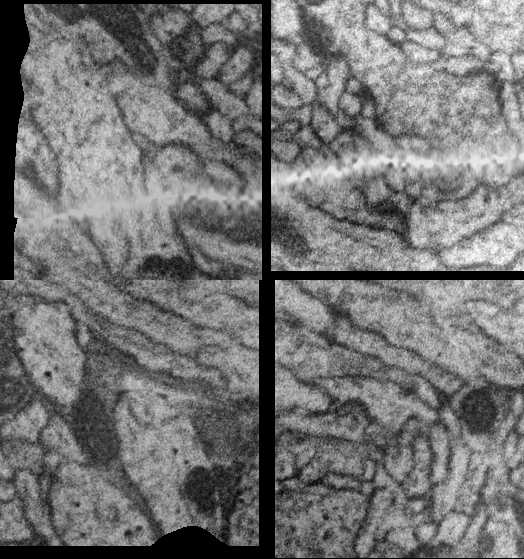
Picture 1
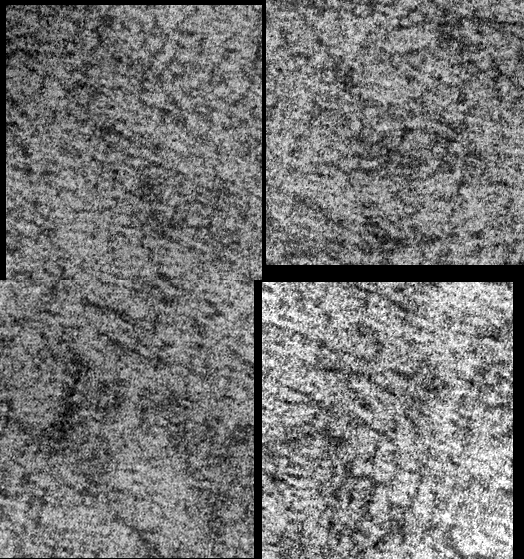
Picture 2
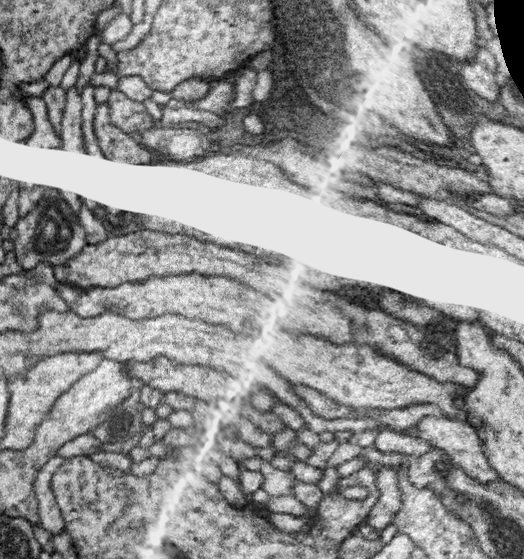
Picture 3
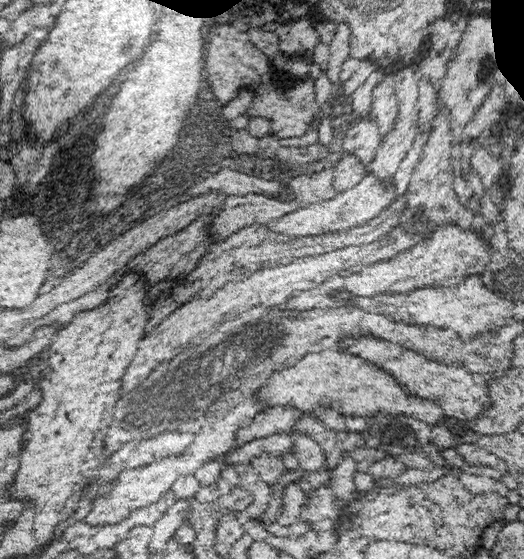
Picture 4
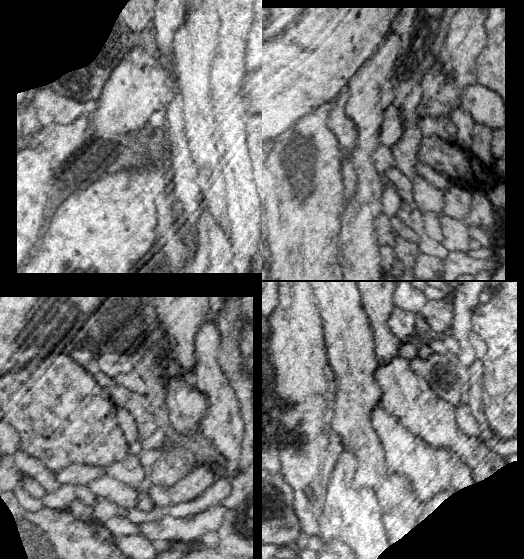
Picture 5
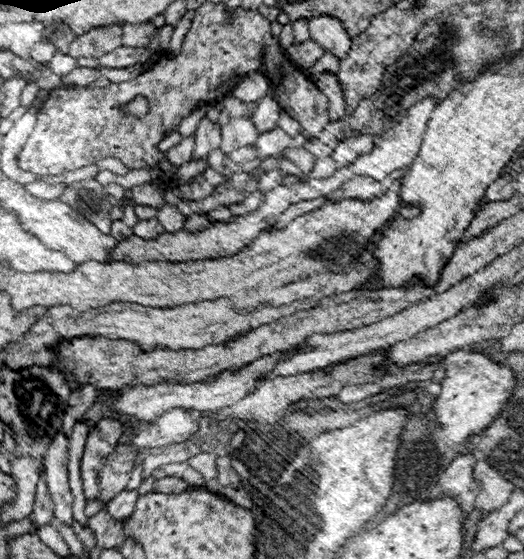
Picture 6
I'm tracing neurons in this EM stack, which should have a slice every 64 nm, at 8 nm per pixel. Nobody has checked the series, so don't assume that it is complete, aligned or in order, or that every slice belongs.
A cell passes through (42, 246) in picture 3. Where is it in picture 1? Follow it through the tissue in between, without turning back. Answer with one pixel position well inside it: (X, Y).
(489, 413)

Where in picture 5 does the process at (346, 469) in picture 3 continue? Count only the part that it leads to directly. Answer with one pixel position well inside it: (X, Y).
(427, 197)

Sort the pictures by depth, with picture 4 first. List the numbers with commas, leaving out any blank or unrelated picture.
4, 2, 1, 5, 6, 3

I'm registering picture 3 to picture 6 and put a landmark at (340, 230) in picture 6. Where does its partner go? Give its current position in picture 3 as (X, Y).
(373, 377)

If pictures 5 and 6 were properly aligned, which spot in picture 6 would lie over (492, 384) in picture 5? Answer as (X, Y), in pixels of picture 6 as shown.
(69, 159)

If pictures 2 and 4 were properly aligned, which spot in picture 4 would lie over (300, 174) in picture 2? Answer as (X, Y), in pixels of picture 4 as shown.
(282, 407)

